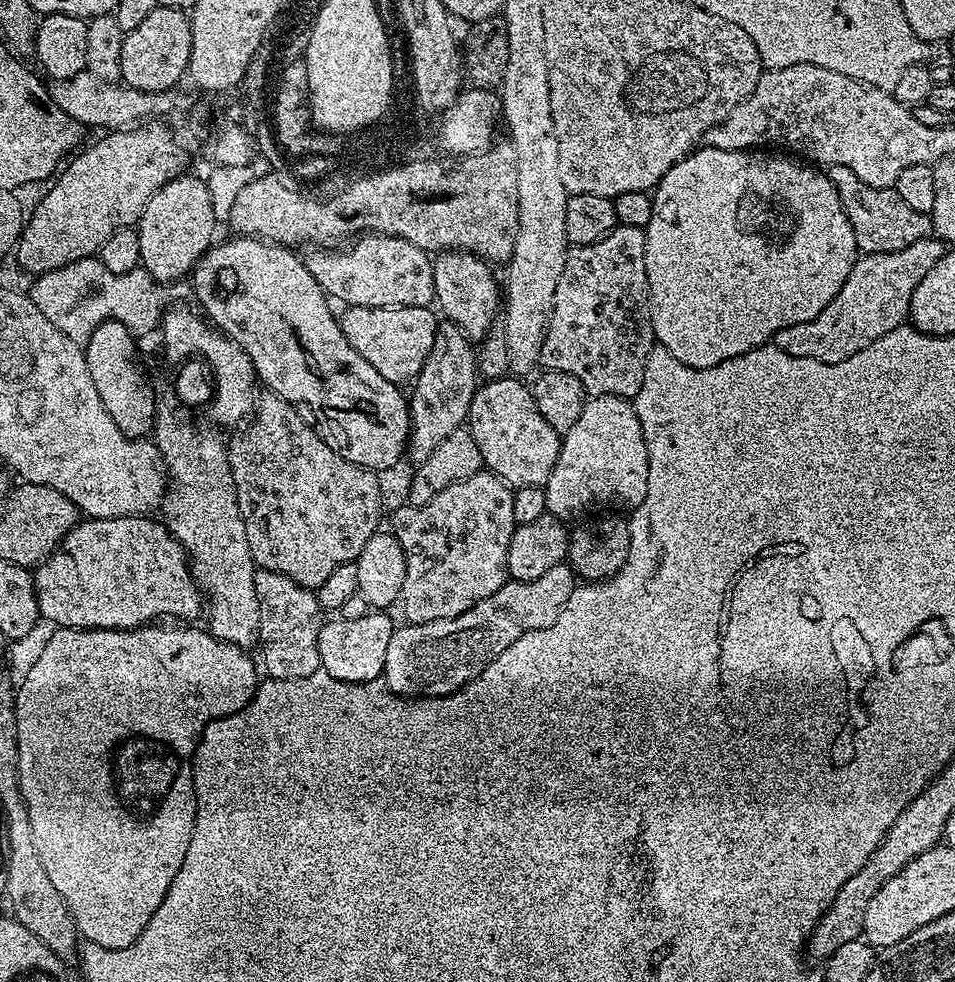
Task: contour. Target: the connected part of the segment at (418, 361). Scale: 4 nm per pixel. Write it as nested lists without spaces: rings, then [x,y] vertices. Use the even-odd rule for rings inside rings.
[[[402,306],[401,308],[353,308],[343,309],[344,316],[339,317],[339,324],[350,346],[390,382],[401,386],[415,381],[423,364],[434,346],[438,325],[438,316],[431,307]]]

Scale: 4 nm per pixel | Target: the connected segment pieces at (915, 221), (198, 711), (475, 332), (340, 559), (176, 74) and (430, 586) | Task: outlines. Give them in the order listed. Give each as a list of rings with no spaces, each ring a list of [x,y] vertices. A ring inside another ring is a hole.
[[[837,164],[831,165],[826,174],[838,190],[838,198],[854,230],[856,246],[861,253],[906,250],[906,246],[933,235],[929,213],[910,210],[910,205],[898,198],[895,187],[875,188],[862,182],[854,170],[846,170],[846,166]]]
[[[153,622],[144,625],[142,628],[126,629],[126,628],[61,628],[57,627],[56,632],[44,644],[44,649],[36,656],[36,661],[28,668],[28,673],[24,676],[24,681],[18,684],[16,693],[16,714],[18,722],[18,766],[20,767],[21,778],[21,794],[24,796],[25,802],[28,804],[28,821],[32,827],[32,833],[36,839],[36,852],[40,856],[42,866],[46,870],[46,874],[64,899],[64,904],[67,905],[71,919],[74,921],[75,927],[85,937],[85,941],[102,946],[105,950],[119,950],[130,946],[142,934],[142,930],[146,930],[146,926],[150,922],[150,918],[154,918],[154,910],[158,910],[158,906],[162,906],[162,898],[166,898],[166,892],[170,890],[172,880],[178,874],[178,870],[182,870],[182,862],[186,858],[186,850],[190,850],[190,838],[192,831],[196,825],[196,808],[194,807],[194,788],[193,785],[188,785],[188,779],[193,779],[194,764],[193,756],[197,744],[200,742],[200,735],[204,733],[205,726],[212,720],[219,720],[222,716],[229,716],[238,710],[242,710],[252,701],[258,687],[258,680],[252,677],[252,660],[248,657],[249,653],[243,648],[239,648],[236,644],[228,644],[225,641],[216,639],[211,631],[200,628],[192,628],[196,626],[176,626],[180,628],[167,628],[167,623]],[[112,764],[116,768],[132,768],[135,764],[148,764],[144,768],[145,776],[136,784],[136,792],[132,792],[128,796],[128,804],[140,816],[145,816],[145,820],[139,820],[136,816],[131,816],[124,809],[124,804],[120,801],[120,796],[116,793],[116,784],[112,781]]]
[[[462,250],[439,253],[433,259],[435,303],[442,308],[443,317],[461,329],[473,341],[481,341],[493,329],[494,318],[499,315],[502,292],[487,261]]]
[[[273,394],[261,395],[258,403],[266,404],[268,416],[280,414],[286,420],[286,438],[282,450],[278,450],[274,468],[268,468],[264,474],[256,476],[252,472],[246,472],[246,462],[232,462],[236,497],[246,526],[246,542],[250,542],[250,554],[260,568],[286,574],[286,578],[298,582],[303,588],[319,590],[322,582],[326,582],[326,578],[330,578],[330,574],[334,574],[338,566],[357,560],[362,554],[362,546],[366,546],[366,542],[370,542],[372,535],[381,527],[381,477],[371,468],[363,468],[342,458],[342,454],[323,435],[320,437],[304,421],[304,412],[297,405]]]
[[[158,7],[150,10],[149,16],[141,22],[138,30],[130,30],[124,37],[120,59],[120,80],[128,87],[144,92],[166,92],[175,89],[175,84],[180,79],[185,79],[188,71],[191,45],[192,21],[185,9]]]
[[[487,470],[475,472],[469,480],[454,486],[446,486],[446,490],[426,502],[426,506],[404,506],[400,512],[398,529],[400,545],[406,558],[406,582],[402,593],[403,619],[410,624],[449,620],[493,596],[508,576],[508,566],[504,559],[510,538],[517,527],[513,489]]]

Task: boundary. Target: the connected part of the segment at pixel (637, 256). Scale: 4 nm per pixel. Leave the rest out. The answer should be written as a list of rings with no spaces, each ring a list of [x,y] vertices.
[[[620,224],[609,236],[593,244],[573,247],[565,255],[558,294],[546,338],[542,342],[540,364],[553,372],[574,374],[589,397],[623,396],[634,398],[646,374],[646,362],[654,347],[652,306],[646,274],[645,229]]]

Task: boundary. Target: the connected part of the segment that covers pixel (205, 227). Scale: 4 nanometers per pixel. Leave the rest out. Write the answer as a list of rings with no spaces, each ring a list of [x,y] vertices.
[[[181,174],[170,181],[150,202],[140,216],[140,264],[157,282],[180,280],[189,275],[200,263],[201,256],[213,247],[212,231],[218,227],[214,210],[210,206],[208,185],[196,176]]]

